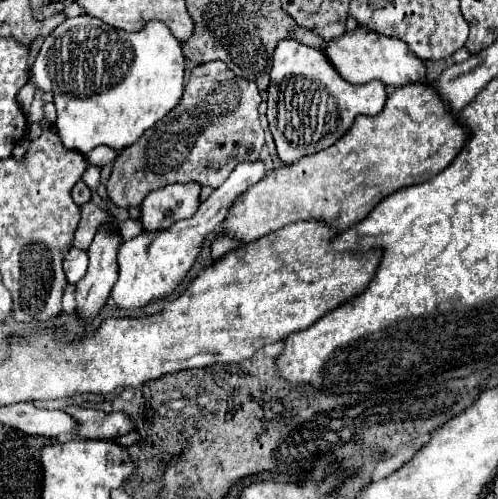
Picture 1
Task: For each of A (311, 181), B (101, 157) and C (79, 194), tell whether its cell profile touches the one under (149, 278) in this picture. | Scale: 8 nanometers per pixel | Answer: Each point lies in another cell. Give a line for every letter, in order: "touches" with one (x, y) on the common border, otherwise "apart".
A: touches (240, 195)
B: apart
C: apart

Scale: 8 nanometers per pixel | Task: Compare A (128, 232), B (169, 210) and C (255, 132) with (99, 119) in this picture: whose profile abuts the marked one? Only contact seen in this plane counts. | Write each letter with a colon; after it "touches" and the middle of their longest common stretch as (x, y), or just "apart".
A: apart
B: apart
C: touches (155, 122)

